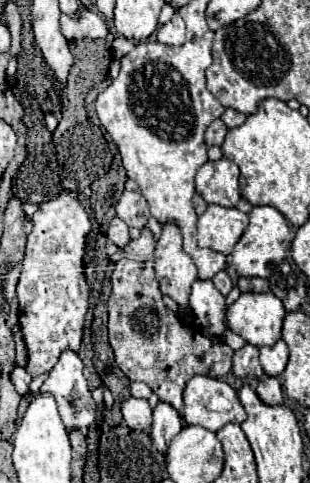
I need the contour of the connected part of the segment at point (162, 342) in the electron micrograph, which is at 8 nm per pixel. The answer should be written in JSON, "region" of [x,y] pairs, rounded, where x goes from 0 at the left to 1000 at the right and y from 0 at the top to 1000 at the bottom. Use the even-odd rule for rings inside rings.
{"region":[[[477,470],[458,474],[445,495],[406,503],[394,536],[374,545],[361,565],[361,611],[342,627],[348,636],[348,710],[368,723],[374,756],[406,772],[419,789],[471,793],[529,834],[548,834],[587,863],[587,805],[626,776],[723,781],[748,764],[755,727],[723,714],[684,714],[658,694],[632,694],[626,681],[581,681],[581,660],[568,648],[535,644],[523,611],[497,569],[497,511],[503,499]],[[555,681],[555,698],[542,694]]]}

